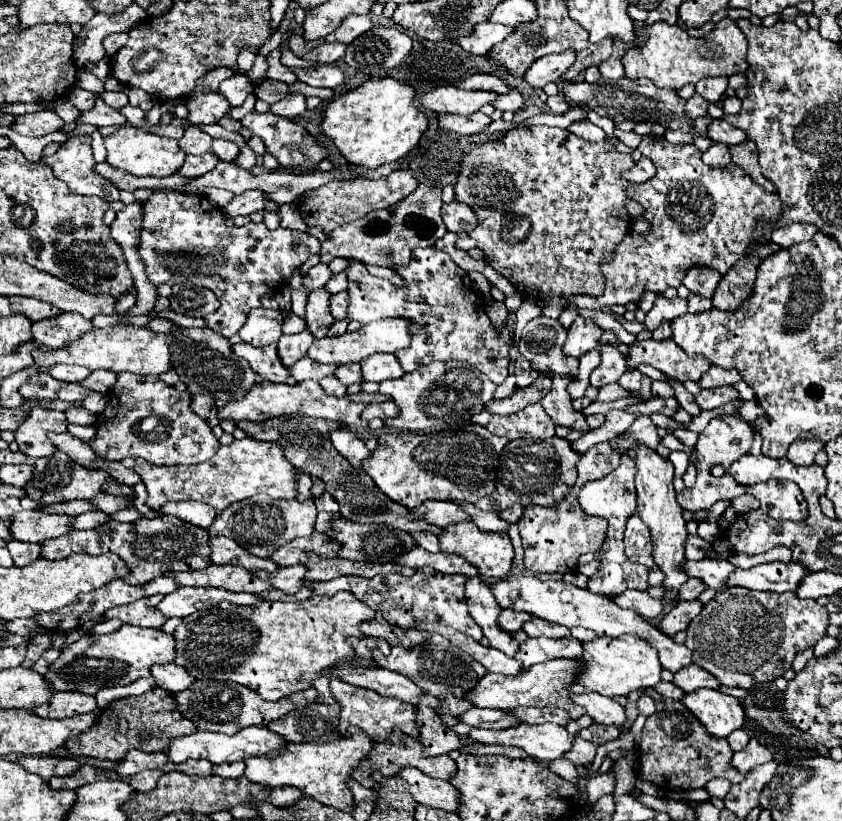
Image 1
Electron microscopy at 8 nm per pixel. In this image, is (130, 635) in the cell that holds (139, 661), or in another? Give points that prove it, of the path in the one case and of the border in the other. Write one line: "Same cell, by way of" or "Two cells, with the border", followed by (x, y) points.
Same cell, by way of (138, 649)

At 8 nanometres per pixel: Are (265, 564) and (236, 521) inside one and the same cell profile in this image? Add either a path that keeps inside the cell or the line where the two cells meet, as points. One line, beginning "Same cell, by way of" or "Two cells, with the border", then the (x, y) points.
Two cells, with the border (209, 535), (233, 538), (234, 542), (237, 542), (243, 549), (249, 550), (250, 554), (260, 558), (269, 558)

